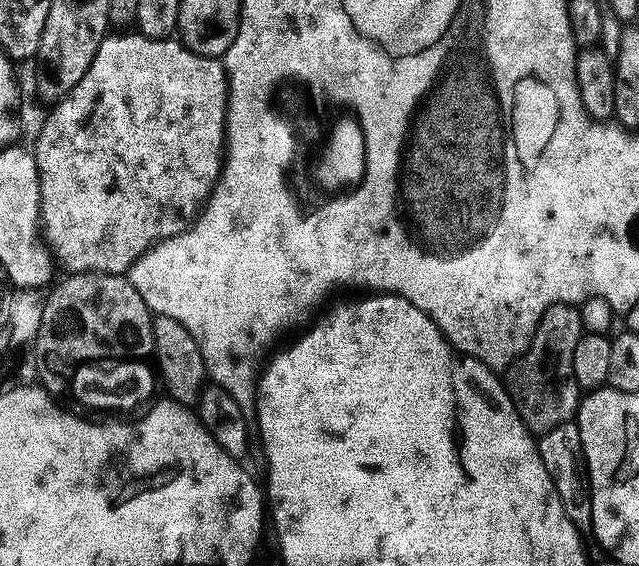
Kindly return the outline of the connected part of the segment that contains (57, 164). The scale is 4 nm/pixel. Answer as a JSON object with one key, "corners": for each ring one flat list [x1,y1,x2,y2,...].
{"corners":[[122,31,119,37,102,38,96,55,90,61,88,71,53,106,46,117,38,138,32,144,32,152,38,168,40,197,38,220,40,233,59,266,67,265,70,273,125,274,142,253,159,239,181,233,197,218,220,172,224,157,224,128,226,126,226,67,217,57,205,57,193,53,178,39,144,37,137,31]]}

